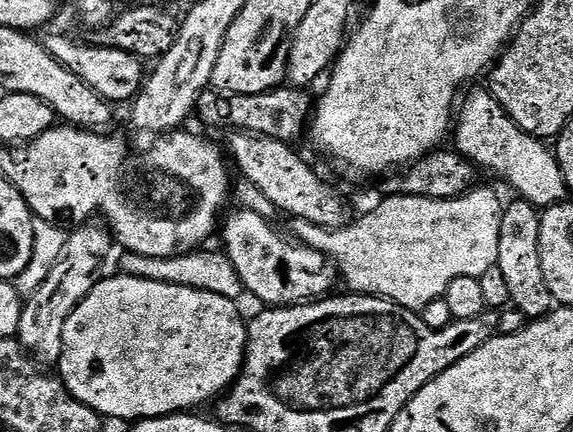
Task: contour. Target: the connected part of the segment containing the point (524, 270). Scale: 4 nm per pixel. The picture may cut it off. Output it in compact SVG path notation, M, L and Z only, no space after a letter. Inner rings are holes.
M515 198L503 209L501 238L497 242L498 267L509 286L511 304L528 321L534 322L550 316L557 301L545 282L545 270L541 270L541 212L535 205L522 198Z

